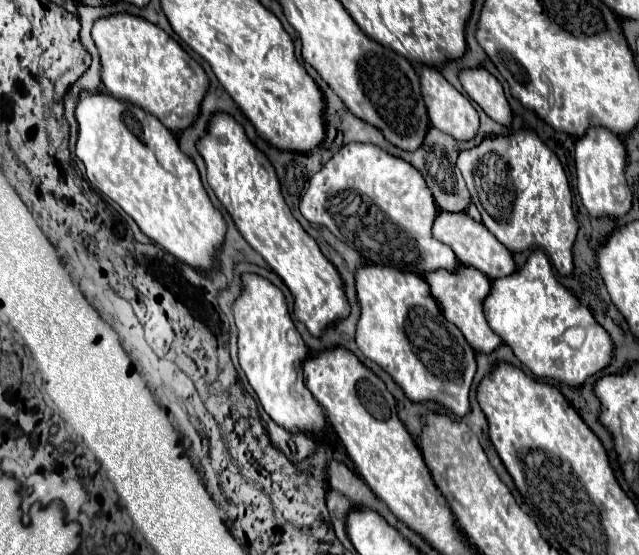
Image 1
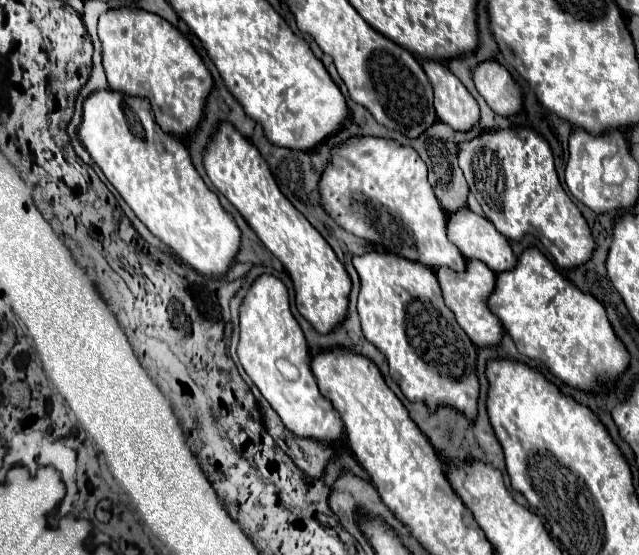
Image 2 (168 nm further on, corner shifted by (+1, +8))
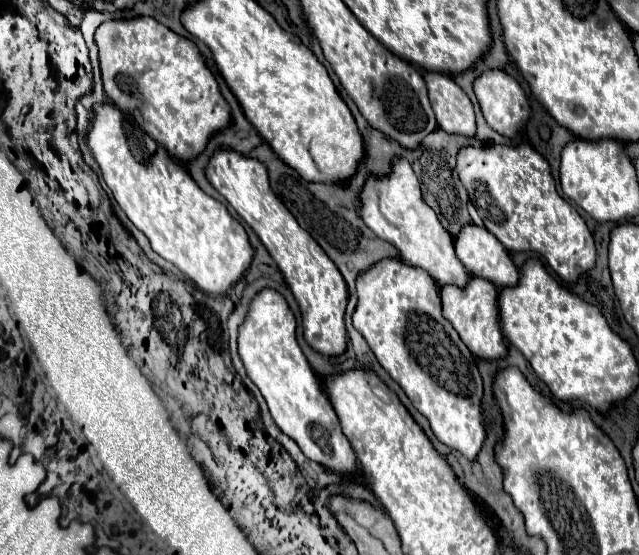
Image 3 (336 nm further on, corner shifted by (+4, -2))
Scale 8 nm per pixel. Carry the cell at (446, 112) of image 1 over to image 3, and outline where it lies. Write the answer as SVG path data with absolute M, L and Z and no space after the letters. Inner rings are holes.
M427 72L425 82L439 128L449 134L475 136L473 104L455 80L439 72Z

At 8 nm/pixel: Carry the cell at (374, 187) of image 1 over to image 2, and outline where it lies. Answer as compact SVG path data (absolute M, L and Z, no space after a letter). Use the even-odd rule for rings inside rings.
M352 136L332 148L318 190L324 212L346 232L428 268L446 266L456 272L466 268L466 258L446 238L446 212L430 188L426 164L412 146Z

